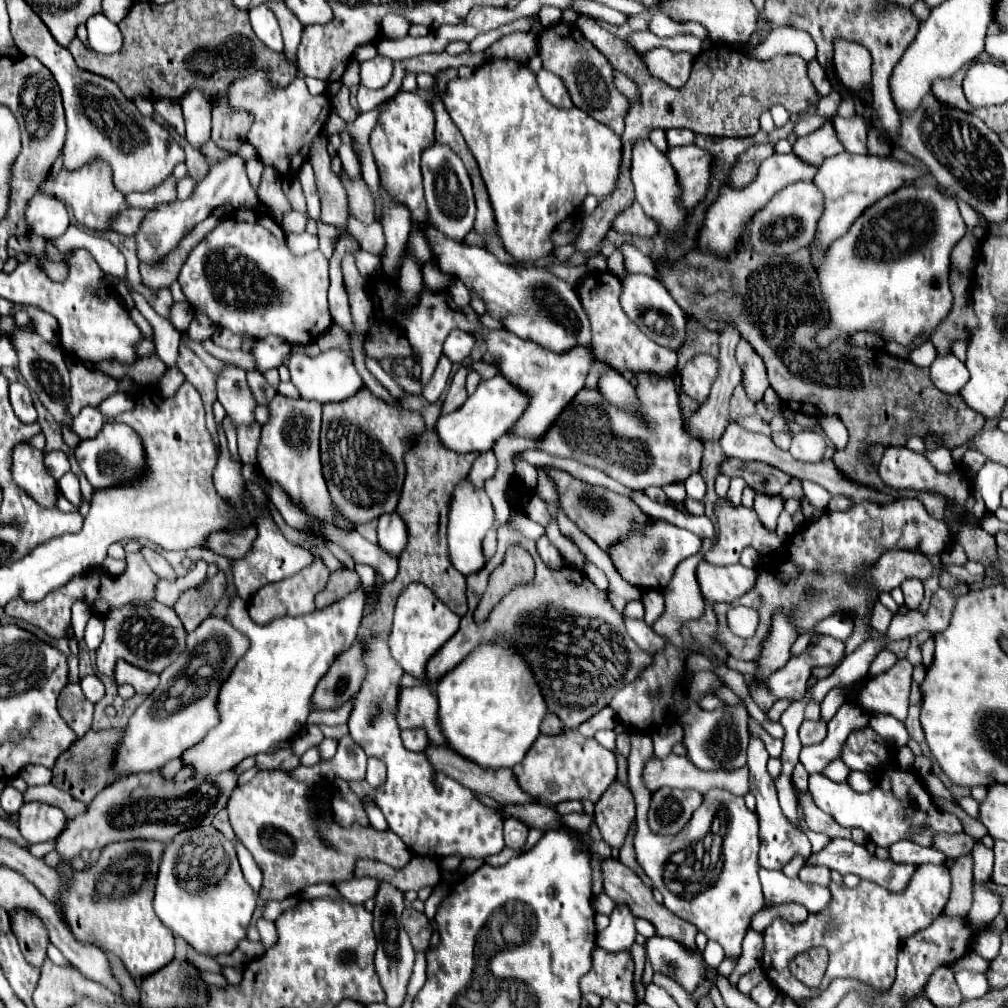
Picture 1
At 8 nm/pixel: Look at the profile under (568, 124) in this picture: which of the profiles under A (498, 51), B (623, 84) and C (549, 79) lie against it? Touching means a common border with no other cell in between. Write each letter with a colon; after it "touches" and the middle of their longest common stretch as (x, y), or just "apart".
A: touches (507, 58)
B: apart
C: touches (546, 99)

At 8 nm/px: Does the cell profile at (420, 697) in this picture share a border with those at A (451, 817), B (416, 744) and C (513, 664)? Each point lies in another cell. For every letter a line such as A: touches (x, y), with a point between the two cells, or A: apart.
A: touches (395, 710)
B: touches (418, 728)
C: touches (437, 716)

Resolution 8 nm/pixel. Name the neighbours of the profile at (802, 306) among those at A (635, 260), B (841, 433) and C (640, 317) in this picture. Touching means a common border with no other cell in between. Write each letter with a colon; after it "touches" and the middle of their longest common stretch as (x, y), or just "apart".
A: touches (654, 267)
B: touches (841, 421)
C: touches (671, 296)

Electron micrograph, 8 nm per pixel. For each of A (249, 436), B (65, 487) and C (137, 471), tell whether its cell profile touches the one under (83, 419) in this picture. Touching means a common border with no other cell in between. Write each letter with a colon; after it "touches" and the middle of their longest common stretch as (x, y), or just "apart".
A: apart
B: apart
C: touches (97, 434)

